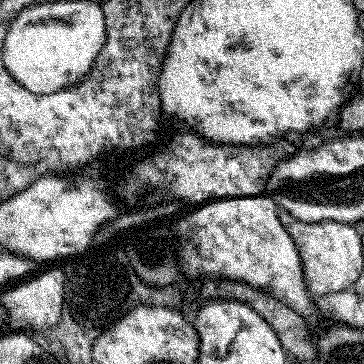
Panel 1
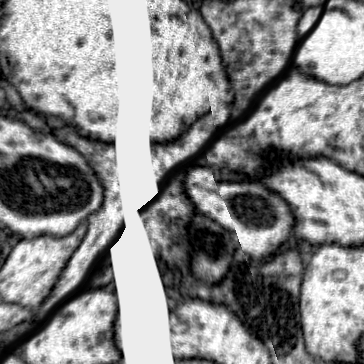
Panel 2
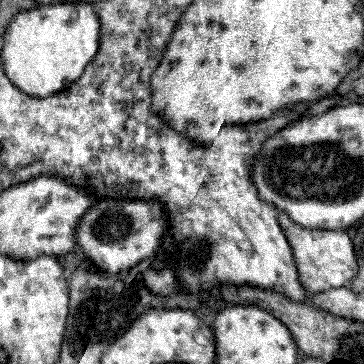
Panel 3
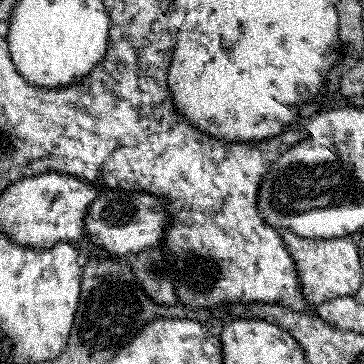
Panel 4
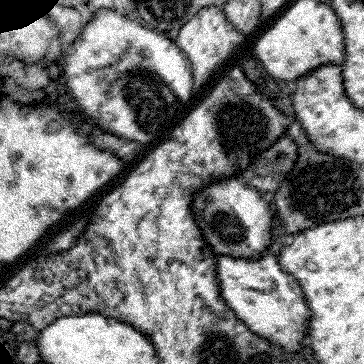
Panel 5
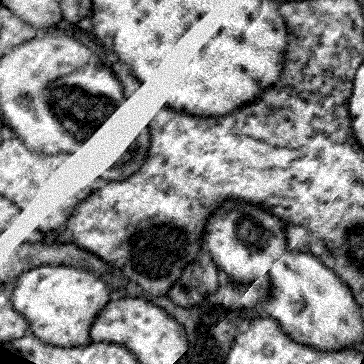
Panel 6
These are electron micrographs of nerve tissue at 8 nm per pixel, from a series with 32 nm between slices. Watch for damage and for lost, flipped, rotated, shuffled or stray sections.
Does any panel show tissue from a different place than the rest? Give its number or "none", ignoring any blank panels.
none

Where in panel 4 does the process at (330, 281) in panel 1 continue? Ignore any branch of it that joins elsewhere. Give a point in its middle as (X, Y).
(326, 269)

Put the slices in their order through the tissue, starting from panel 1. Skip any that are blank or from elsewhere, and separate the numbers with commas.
1, 2, 3, 4, 5, 6

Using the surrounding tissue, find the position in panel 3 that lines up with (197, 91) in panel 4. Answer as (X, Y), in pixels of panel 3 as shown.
(180, 92)

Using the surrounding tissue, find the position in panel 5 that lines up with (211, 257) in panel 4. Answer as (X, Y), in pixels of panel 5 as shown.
(218, 125)

